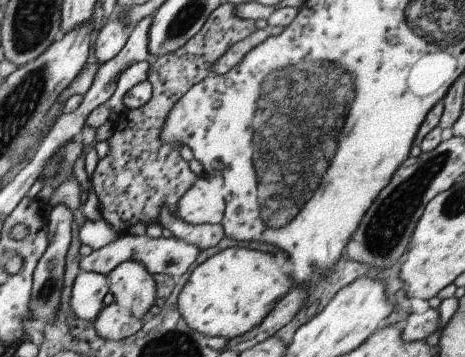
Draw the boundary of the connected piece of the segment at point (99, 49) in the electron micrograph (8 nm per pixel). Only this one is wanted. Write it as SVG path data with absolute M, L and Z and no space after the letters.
M106 20L98 30L94 42L94 56L98 64L114 58L121 51L126 40L126 24L120 20Z

